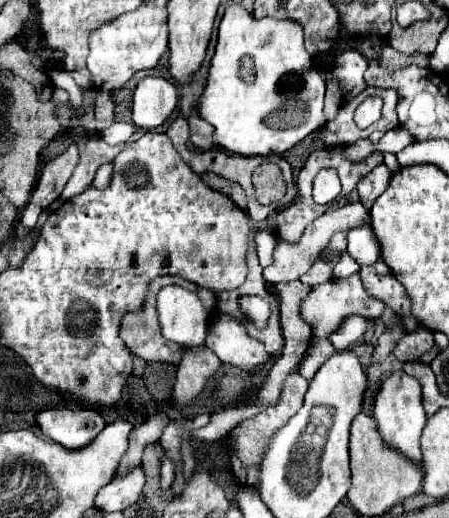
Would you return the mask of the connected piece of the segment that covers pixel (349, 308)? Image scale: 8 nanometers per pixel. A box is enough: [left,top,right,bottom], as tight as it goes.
[300,273,384,339]

